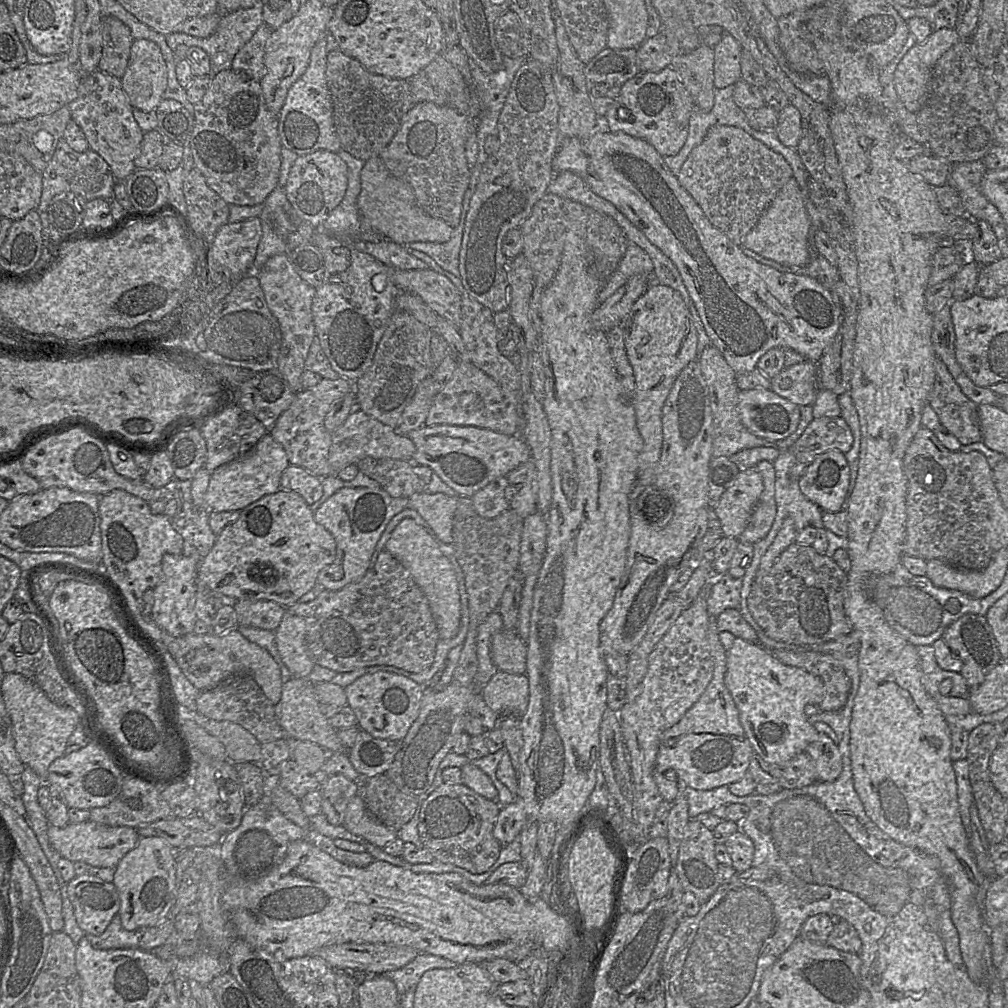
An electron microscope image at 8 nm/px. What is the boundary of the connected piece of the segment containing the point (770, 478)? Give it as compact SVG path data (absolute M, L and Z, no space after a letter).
M761 461L756 467L763 480L763 491L756 503L745 530L737 538L739 542L754 545L770 531L775 520L775 469L771 462Z

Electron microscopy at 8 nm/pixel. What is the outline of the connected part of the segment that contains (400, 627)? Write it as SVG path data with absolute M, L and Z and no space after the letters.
M386 550L361 579L338 591L324 589L314 600L297 602L286 610L304 619L314 664L336 673L380 665L420 673L433 663L440 639L424 593Z

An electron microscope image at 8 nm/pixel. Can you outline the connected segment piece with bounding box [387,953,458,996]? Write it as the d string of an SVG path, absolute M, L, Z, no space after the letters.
M420 953L404 967L391 971L387 975L395 983L398 993L403 996L412 986L416 986L423 974L432 969L449 969L458 964L437 955Z

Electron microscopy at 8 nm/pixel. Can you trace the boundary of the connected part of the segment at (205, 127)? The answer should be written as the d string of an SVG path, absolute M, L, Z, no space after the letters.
M232 68L216 73L211 79L211 84L201 101L194 104L194 126L190 135L194 167L205 177L208 186L229 205L263 204L278 186L281 171L282 145L277 116L266 106L260 81L245 78Z

